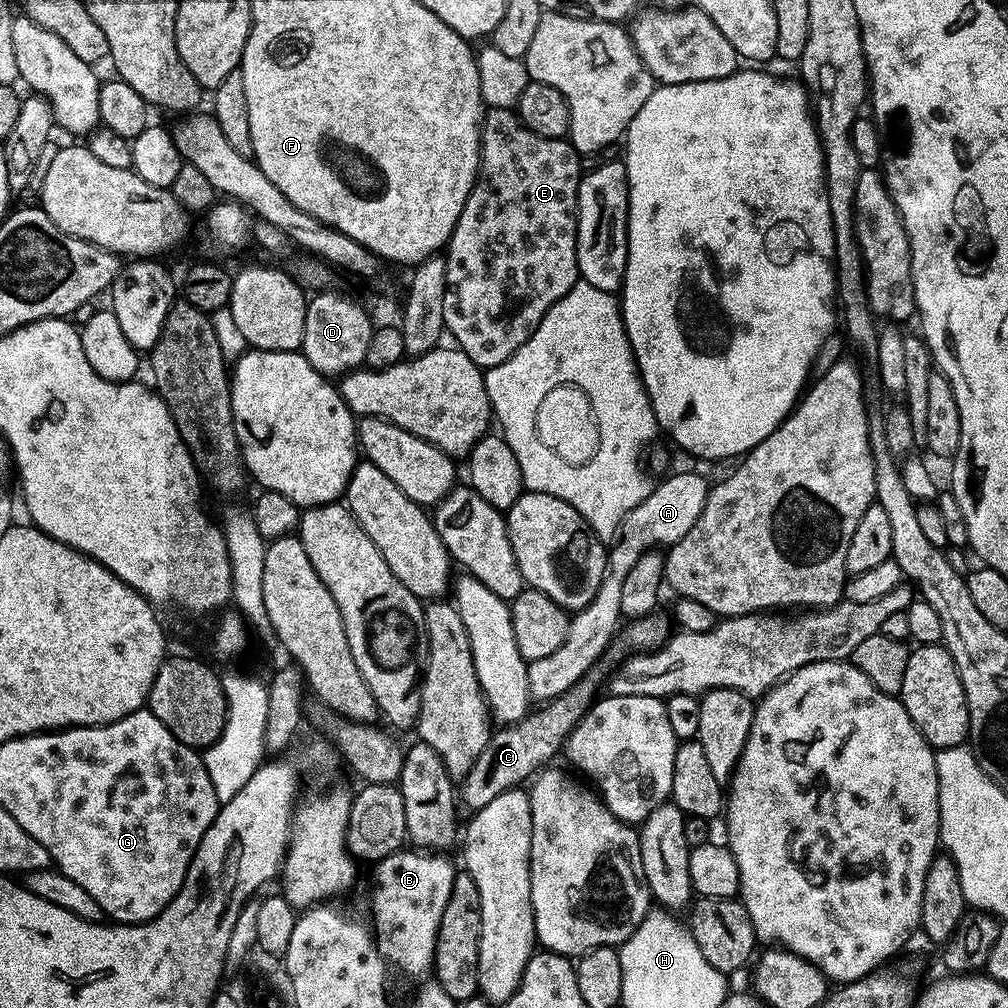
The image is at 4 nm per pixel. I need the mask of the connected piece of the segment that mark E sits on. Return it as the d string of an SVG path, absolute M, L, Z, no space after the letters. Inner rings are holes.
M494 108L488 111L485 111L484 119L482 121L482 127L480 129L480 170L476 173L476 185L470 190L468 195L468 201L466 206L462 210L462 214L458 218L456 223L456 228L452 232L452 237L448 240L446 245L446 255L444 256L444 261L446 262L446 282L448 283L447 288L444 289L444 297L442 298L442 318L444 319L444 326L447 332L447 335L450 337L453 336L455 343L468 355L468 357L475 362L478 367L482 370L487 370L498 366L502 362L506 362L506 358L510 358L514 353L517 352L522 345L530 338L530 334L538 326L540 319L546 314L546 310L550 310L550 306L554 306L554 302L558 302L558 298L562 298L568 293L573 286L576 285L578 279L578 269L576 266L576 195L580 189L580 160L581 153L577 152L575 148L572 147L571 143L567 139L561 138L555 140L554 138L546 138L545 136L539 136L531 132L527 126L521 123L519 116L516 115L515 111L511 108Z

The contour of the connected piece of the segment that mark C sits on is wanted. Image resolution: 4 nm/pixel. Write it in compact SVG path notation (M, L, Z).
M588 678L581 680L557 700L549 700L537 707L540 708L537 712L536 709L529 711L524 719L493 731L482 754L478 754L474 766L470 766L458 788L459 803L463 807L465 804L469 813L482 810L482 806L486 806L486 802L491 802L493 798L498 798L498 794L523 785L524 779L527 781L533 774L539 773L551 761L548 759L563 749L564 741L574 730L576 723L594 703L590 681Z

